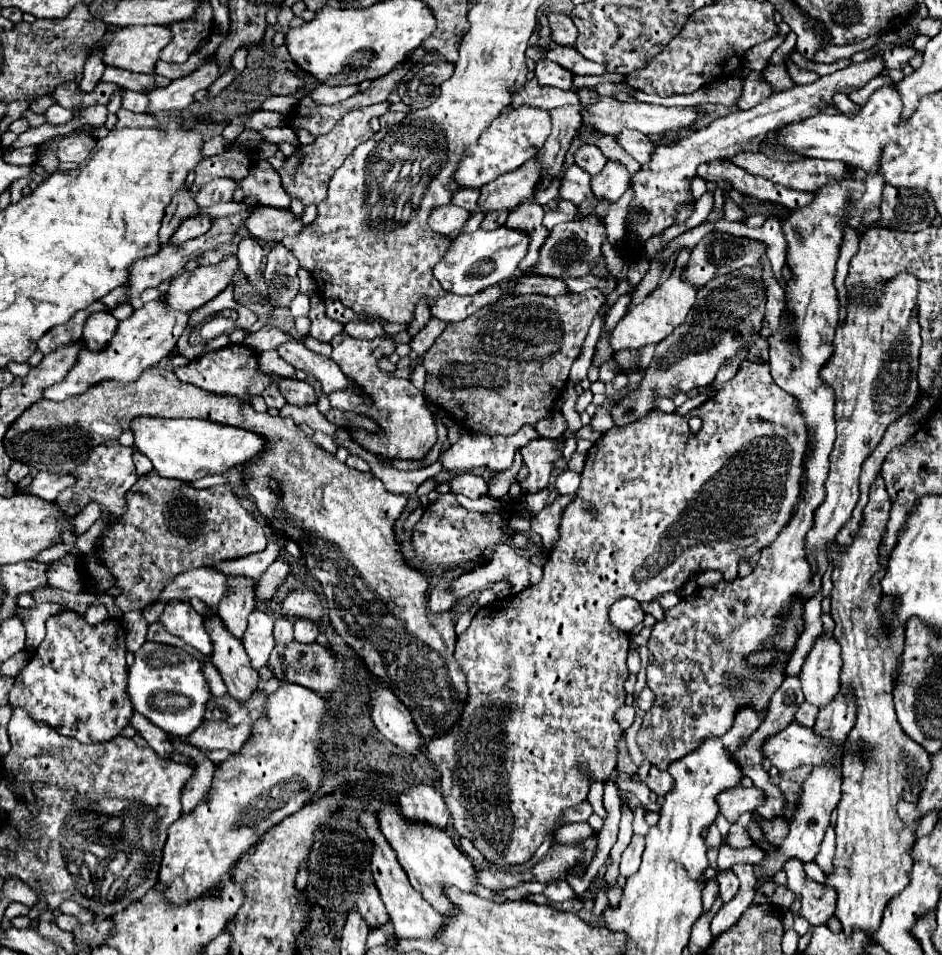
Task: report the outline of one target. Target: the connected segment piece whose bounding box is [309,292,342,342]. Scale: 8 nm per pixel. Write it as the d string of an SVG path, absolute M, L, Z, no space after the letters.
M312 294L310 296L310 311L309 317L312 321L309 335L322 340L322 342L330 342L330 338L334 334L342 332L342 324L336 320L330 320L326 316L326 306L324 306L324 298L322 294Z

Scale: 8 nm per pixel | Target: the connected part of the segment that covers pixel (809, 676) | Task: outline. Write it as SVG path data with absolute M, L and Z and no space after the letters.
M820 636L800 672L806 702L824 708L840 692L840 650L832 636Z

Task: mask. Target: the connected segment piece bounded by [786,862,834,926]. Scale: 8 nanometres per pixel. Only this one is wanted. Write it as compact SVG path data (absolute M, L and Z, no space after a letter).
M788 862L786 876L788 876L788 888L802 896L802 906L798 910L798 916L806 918L812 926L826 924L826 920L834 912L834 892L806 878L800 862Z

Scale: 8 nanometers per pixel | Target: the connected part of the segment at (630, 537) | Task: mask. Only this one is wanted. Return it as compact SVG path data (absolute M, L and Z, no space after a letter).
M752 360L742 362L738 374L730 382L726 382L716 392L714 398L710 398L700 408L696 408L694 416L702 420L702 428L698 432L690 432L688 428L690 414L686 416L664 414L660 410L650 412L646 418L640 418L630 426L610 428L608 432L604 432L600 440L596 440L590 452L586 454L586 466L580 474L582 480L580 480L578 494L562 514L560 528L558 528L560 538L548 554L548 560L542 568L544 572L542 580L536 586L530 586L516 596L494 600L492 604L480 608L472 618L472 624L468 626L468 630L462 632L456 640L454 658L460 662L462 672L468 678L470 696L464 706L462 720L458 722L458 726L454 726L454 732L448 732L436 740L430 740L428 752L440 770L442 796L446 798L446 806L450 810L458 836L466 836L494 866L516 866L516 864L528 862L534 856L536 848L544 842L548 832L556 828L558 814L564 808L578 806L580 802L586 800L590 780L582 774L582 770L592 772L600 782L608 780L610 774L616 770L618 740L622 736L622 728L614 720L614 714L624 704L624 698L626 698L626 690L622 684L628 678L626 654L630 648L628 644L630 636L612 626L608 618L610 606L622 596L630 596L638 602L650 602L654 598L660 598L666 592L678 592L682 590L684 582L692 574L700 574L704 570L720 570L724 574L724 580L730 582L732 578L738 576L738 562L742 558L752 558L762 550L762 546L768 546L778 536L778 532L790 520L790 514L800 498L800 474L802 474L802 458L806 450L806 424L802 422L802 416L796 410L796 398L786 394L778 386L774 386L774 380L770 378L770 368L766 366L766 362L752 362Z

